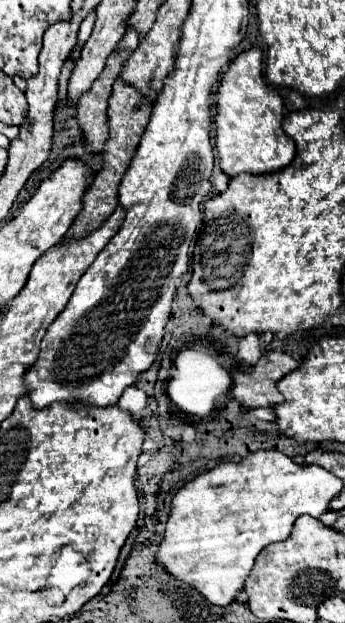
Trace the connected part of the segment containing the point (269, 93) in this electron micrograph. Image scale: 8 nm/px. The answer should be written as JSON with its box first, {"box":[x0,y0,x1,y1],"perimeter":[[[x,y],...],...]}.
{"box":[216,48,296,176],"perimeter":[[[250,48],[236,56],[216,92],[216,148],[226,176],[278,172],[294,160],[296,146],[282,130],[282,98],[262,74],[262,50]]]}

